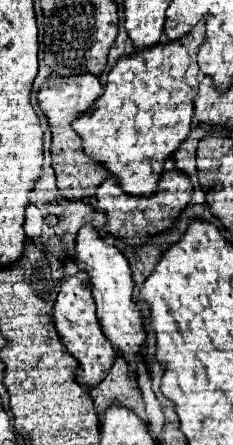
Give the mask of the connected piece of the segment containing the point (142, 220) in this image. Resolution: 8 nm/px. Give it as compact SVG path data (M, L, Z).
M178 170L164 172L164 176L160 178L158 184L160 184L160 192L156 192L154 196L136 198L136 196L128 196L126 192L122 192L118 182L110 176L96 192L96 210L104 212L108 218L106 232L128 242L130 246L142 246L142 244L146 244L146 238L170 230L176 224L176 220L180 218L182 210L188 206L194 188L192 188L190 178Z

